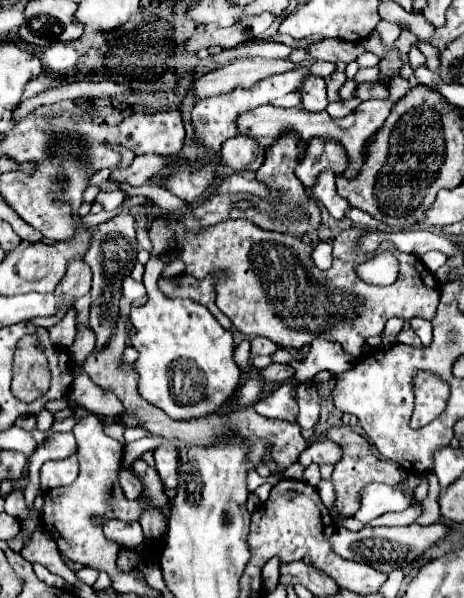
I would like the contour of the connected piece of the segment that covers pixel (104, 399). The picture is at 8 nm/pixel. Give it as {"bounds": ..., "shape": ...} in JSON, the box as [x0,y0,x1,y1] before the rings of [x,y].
{"bounds":[69,369,125,416],"shape":[[[83,369],[73,381],[73,390],[69,398],[77,400],[81,408],[98,416],[117,416],[125,410],[115,394],[105,392],[95,385]]]}

